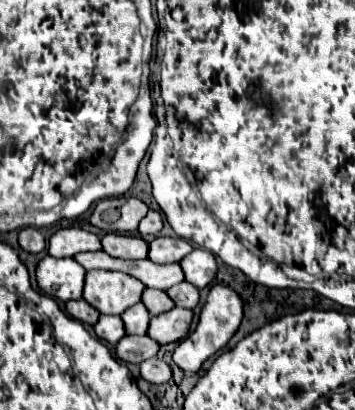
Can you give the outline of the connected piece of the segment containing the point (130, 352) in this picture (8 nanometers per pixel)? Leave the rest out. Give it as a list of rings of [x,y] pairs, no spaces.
[[[126,335],[126,337],[122,337],[118,341],[116,355],[118,355],[118,359],[122,359],[126,363],[140,365],[146,359],[156,357],[158,349],[160,349],[160,343],[154,341],[148,335],[142,335],[142,337],[138,337],[138,335]]]

